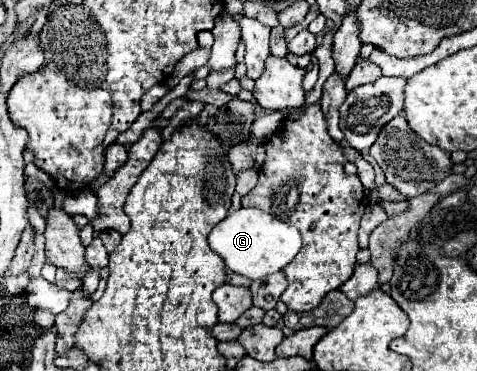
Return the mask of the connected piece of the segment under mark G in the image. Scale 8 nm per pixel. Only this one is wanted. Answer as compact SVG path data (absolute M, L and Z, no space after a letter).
M241 208L213 226L209 234L209 246L223 258L227 270L241 274L249 280L257 280L279 272L285 264L293 260L293 256L301 250L301 234L291 224L263 210Z

